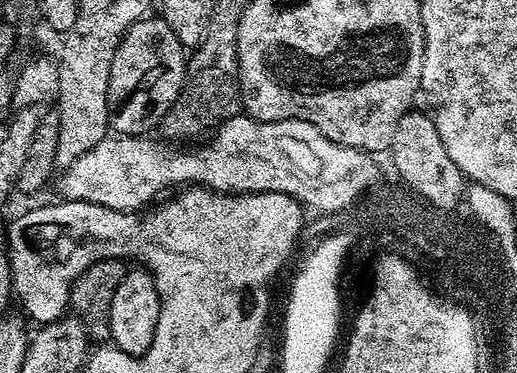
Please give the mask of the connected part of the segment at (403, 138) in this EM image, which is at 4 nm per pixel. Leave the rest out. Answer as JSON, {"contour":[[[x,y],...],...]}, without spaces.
{"contour":[[[411,110],[404,114],[404,118],[400,118],[396,134],[392,134],[388,156],[394,159],[394,168],[398,171],[399,178],[408,187],[415,188],[427,205],[438,209],[454,208],[458,203],[463,203],[468,181],[456,162],[448,158],[448,150],[444,150],[444,142],[440,142],[440,130],[436,130],[436,122],[429,111]]]}

